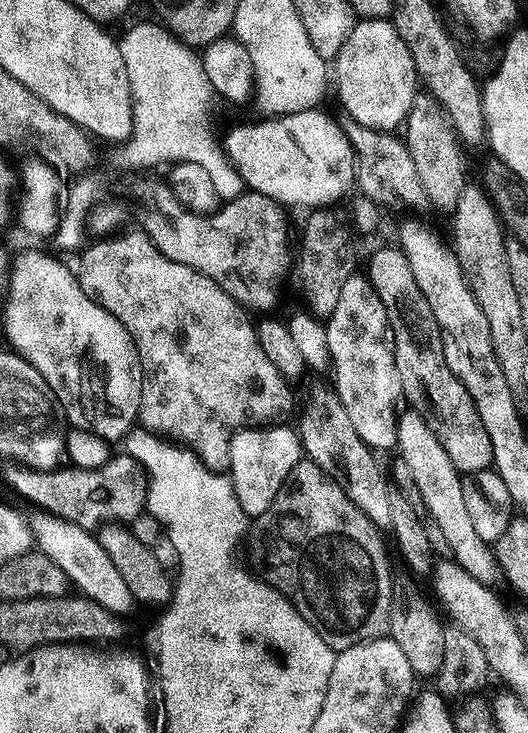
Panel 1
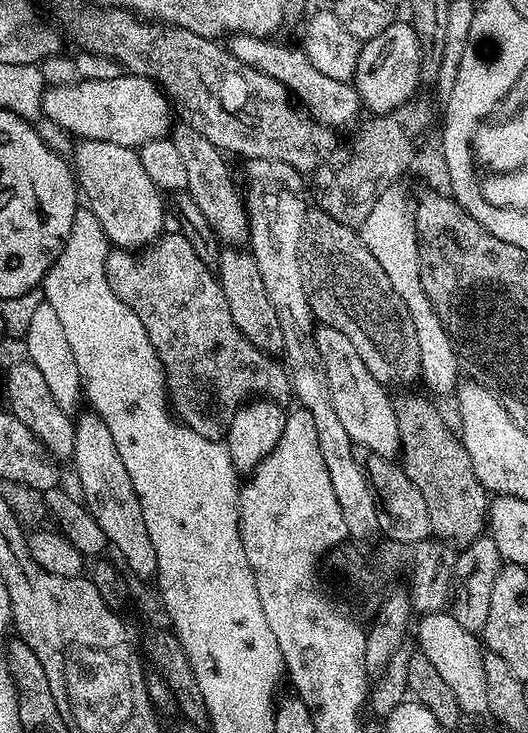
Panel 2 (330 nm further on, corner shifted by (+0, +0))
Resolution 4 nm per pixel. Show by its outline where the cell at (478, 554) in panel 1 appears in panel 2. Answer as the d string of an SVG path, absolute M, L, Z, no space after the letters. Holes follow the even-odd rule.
M319 325L315 329L313 340L328 387L328 398L338 422L342 422L342 430L346 430L353 445L365 444L368 452L395 457L400 450L400 435L389 389L374 378L354 350L353 342L340 330Z

